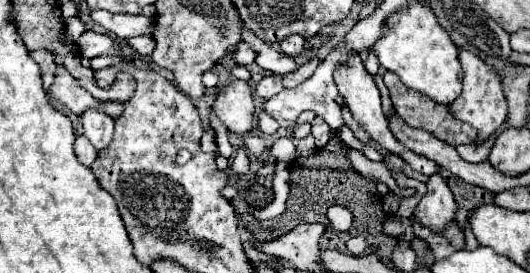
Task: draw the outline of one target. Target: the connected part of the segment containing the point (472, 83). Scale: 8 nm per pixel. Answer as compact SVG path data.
M458 48L458 58L464 70L464 90L462 94L452 102L452 114L468 124L472 124L478 130L478 138L474 142L474 146L484 144L490 136L494 136L494 132L504 124L506 116L508 116L508 102L504 96L504 88L502 88L502 76L498 74L498 70L494 70L494 66L486 64L484 60L480 60L476 54L468 52L466 48Z

